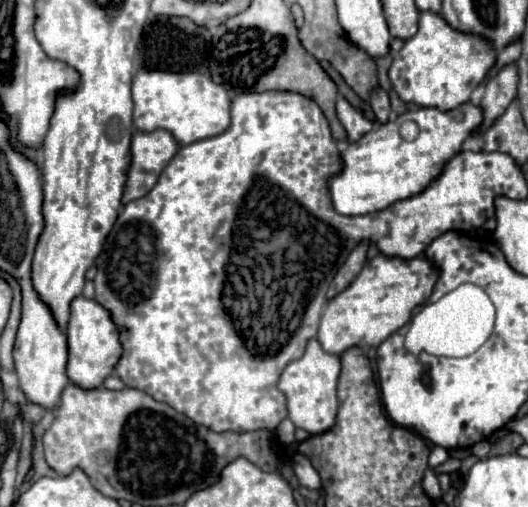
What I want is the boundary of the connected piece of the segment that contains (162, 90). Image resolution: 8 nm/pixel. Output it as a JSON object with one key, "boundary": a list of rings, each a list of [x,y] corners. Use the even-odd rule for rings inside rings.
{"boundary":[[[140,69],[132,83],[132,99],[134,99],[136,129],[140,131],[166,129],[178,139],[180,145],[220,135],[230,125],[232,97],[222,85],[214,83],[207,72],[168,73],[168,71]]]}

